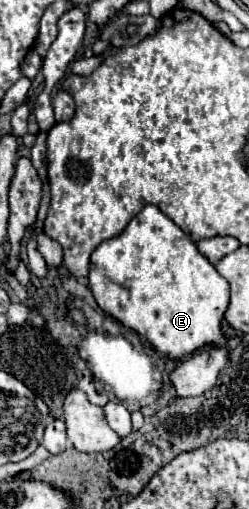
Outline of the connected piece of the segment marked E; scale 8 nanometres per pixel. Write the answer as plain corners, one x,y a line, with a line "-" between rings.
147,204
119,234
105,242
101,242
93,254
89,264
89,288
107,314
117,318
123,326
133,328
137,334
145,336
157,352
169,358
183,358
205,344
229,346
229,340
221,334
223,312
229,304
229,284
215,270
215,266
197,250
195,242
157,206

